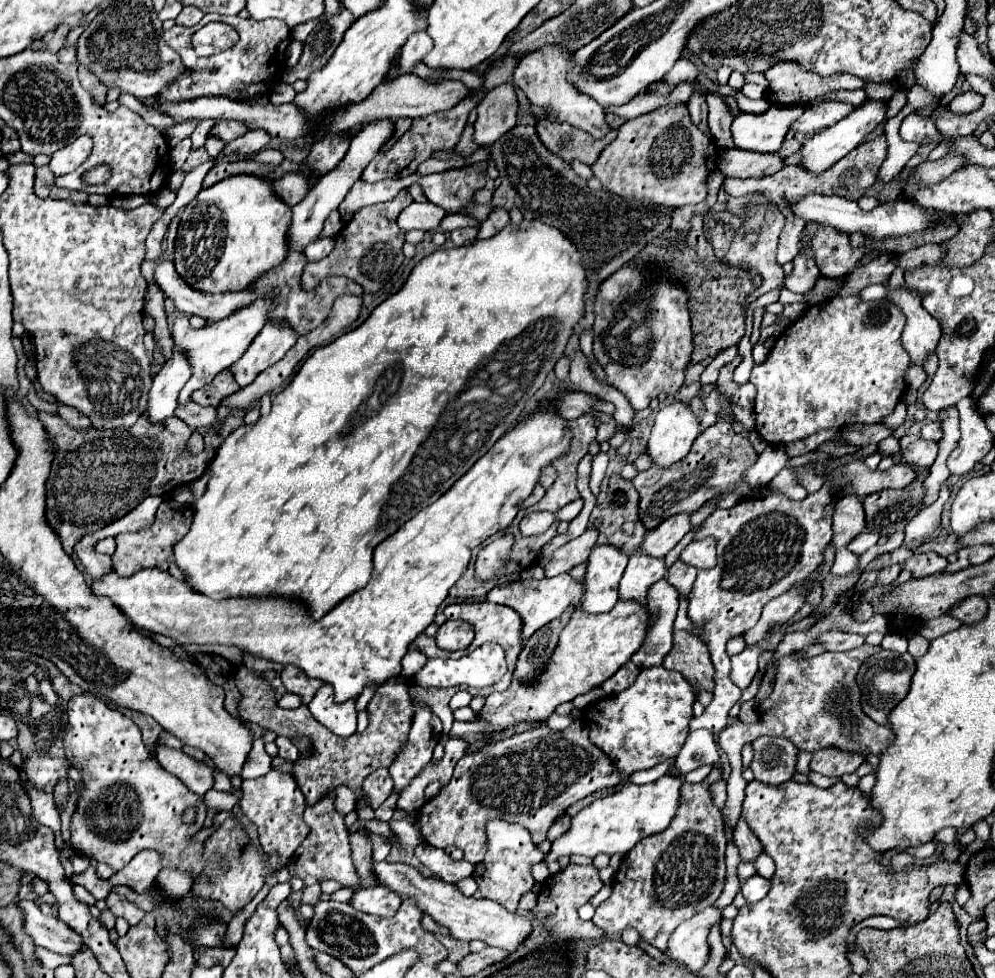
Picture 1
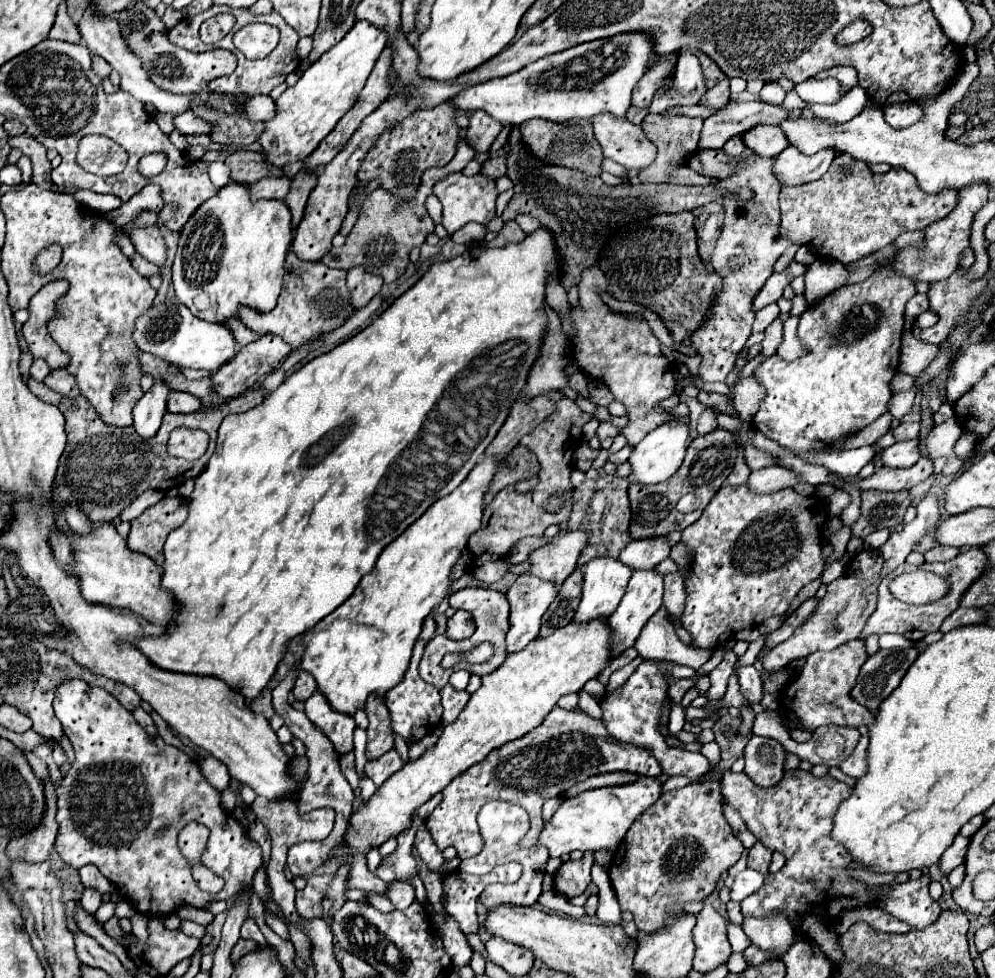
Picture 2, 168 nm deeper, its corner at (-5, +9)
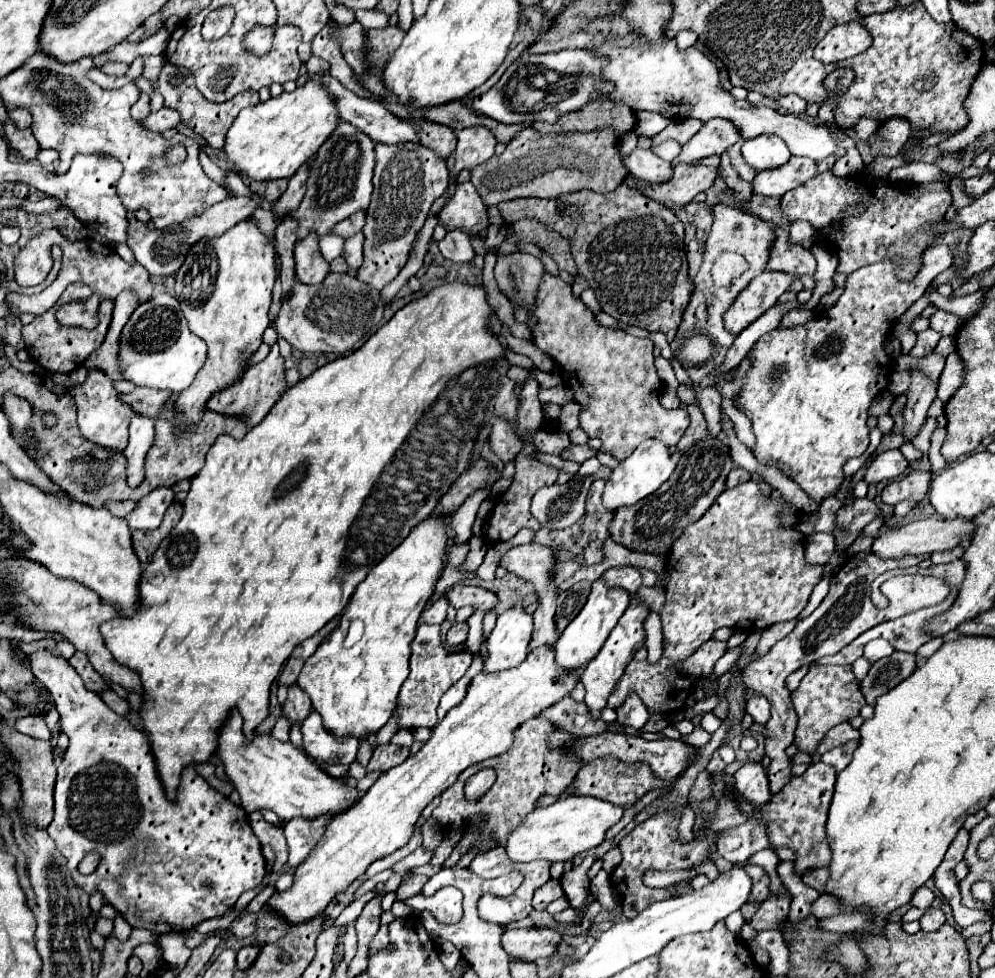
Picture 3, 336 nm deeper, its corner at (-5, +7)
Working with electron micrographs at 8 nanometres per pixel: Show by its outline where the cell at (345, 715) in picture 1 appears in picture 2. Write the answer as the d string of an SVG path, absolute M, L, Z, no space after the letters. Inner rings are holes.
M318 691L304 705L306 717L332 741L334 751L338 755L346 755L354 749L352 743L352 733L356 729L354 719L348 719L348 715L336 715L336 711L328 707L328 701Z

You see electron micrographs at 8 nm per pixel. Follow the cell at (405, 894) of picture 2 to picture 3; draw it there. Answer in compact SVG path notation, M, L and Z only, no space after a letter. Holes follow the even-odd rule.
M444 887L434 897L424 897L424 895L408 897L404 905L412 907L414 911L430 909L432 915L436 915L444 923L454 923L462 917L462 897L460 891L454 887Z

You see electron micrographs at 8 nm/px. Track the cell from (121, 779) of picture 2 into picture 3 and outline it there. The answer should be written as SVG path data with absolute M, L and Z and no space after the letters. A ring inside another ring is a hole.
M36 651L30 655L30 659L36 679L42 681L52 693L60 713L62 731L70 739L64 761L58 767L54 819L48 825L48 835L68 859L68 871L72 873L76 885L80 885L86 893L96 889L102 891L106 903L110 903L132 927L150 929L156 935L162 935L168 931L190 929L204 919L222 917L222 913L234 905L244 891L256 889L262 883L266 859L242 807L230 803L230 799L210 787L206 779L194 771L194 767L184 767L180 785L176 789L176 801L172 801L158 777L156 759L148 737L134 729L126 717L114 713L98 693L88 691L76 669L66 659L56 657L52 651ZM142 841L150 841L160 859L146 875L140 875L130 867L134 851ZM90 851L100 855L100 863L94 873L82 875L78 865ZM206 881L210 881L212 887L204 887Z

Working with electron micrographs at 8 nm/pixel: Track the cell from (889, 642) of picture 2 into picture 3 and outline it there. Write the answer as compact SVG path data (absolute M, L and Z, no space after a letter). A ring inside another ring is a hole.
M874 639L874 641L870 641L870 643L864 647L864 657L870 659L870 663L874 663L874 661L890 655L892 651L894 651L894 647L888 645L888 641L884 641L884 639Z

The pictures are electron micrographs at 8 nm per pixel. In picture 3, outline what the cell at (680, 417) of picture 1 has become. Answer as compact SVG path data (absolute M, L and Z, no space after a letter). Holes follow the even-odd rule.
M648 439L648 441L642 441L636 451L626 457L614 471L612 471L612 477L606 481L606 489L604 489L604 495L602 495L602 501L604 505L610 509L610 511L616 511L618 507L622 505L634 505L636 501L644 499L646 495L654 493L664 481L668 481L668 477L674 473L676 469L676 463L670 459L674 453L674 447L668 447L664 445L662 441L656 441L656 439Z

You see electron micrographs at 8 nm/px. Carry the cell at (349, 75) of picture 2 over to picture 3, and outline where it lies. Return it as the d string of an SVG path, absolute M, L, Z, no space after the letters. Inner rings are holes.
M324 71L314 73L302 87L292 93L284 91L280 97L270 97L248 109L242 109L226 135L226 155L232 169L248 173L252 179L280 179L292 177L296 169L320 149L340 123L336 99L324 87Z

